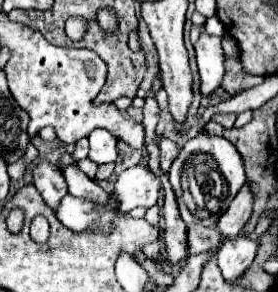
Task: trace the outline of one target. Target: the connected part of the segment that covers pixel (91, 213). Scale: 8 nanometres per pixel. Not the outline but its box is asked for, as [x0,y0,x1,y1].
[55,194,119,234]

